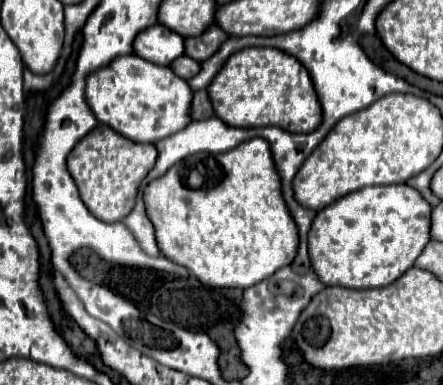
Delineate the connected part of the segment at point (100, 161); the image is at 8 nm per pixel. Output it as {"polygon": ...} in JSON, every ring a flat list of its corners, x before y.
{"polygon":[[94,127,68,155,68,171,80,191,80,199,88,211,106,223,122,221,134,207,138,187,156,163,156,147,152,143,140,145,116,133,112,127]]}

